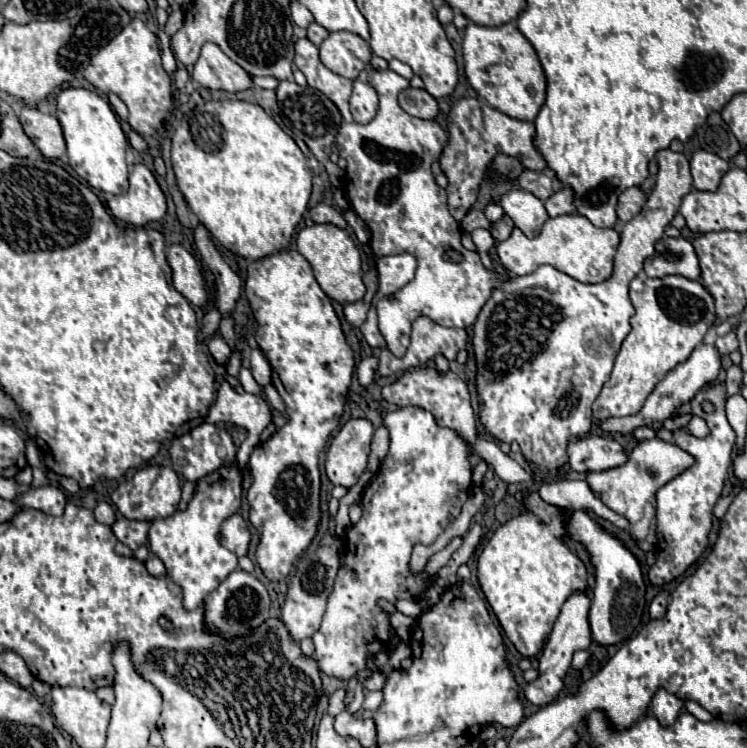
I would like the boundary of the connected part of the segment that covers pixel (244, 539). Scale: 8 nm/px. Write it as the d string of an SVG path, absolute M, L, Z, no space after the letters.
M233 514L231 518L227 518L223 522L223 526L219 530L219 542L227 550L231 550L235 556L245 556L247 554L251 534L249 534L249 528L247 528L245 520L241 518L241 514Z

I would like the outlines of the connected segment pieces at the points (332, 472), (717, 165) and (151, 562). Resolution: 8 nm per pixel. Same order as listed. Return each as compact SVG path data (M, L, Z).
M353 418L349 420L333 438L327 460L325 472L327 478L337 486L351 488L367 466L367 456L371 452L371 436L373 426L369 420Z
M697 150L691 156L691 176L693 176L693 186L697 190L715 192L727 170L729 170L729 164L717 154Z
M151 556L151 558L145 562L145 566L147 566L147 570L149 570L151 576L157 576L157 578L165 576L165 566L163 566L163 562L161 562L157 556Z

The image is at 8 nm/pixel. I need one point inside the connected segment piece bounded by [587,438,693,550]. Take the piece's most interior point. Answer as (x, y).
(628, 490)

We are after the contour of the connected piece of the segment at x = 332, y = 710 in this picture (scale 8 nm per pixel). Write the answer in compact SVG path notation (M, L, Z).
M339 688L329 696L329 716L337 716L339 712L343 712L347 708L345 706L345 694L347 694L347 690Z

